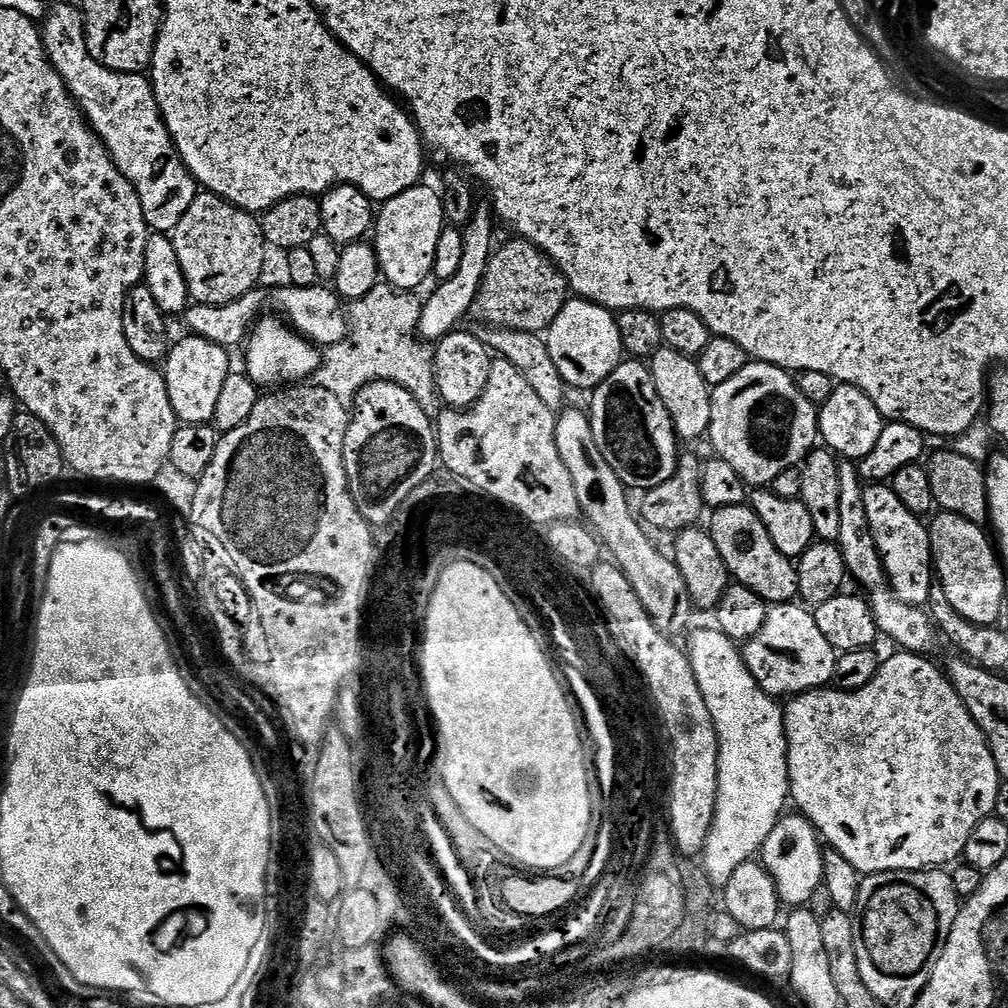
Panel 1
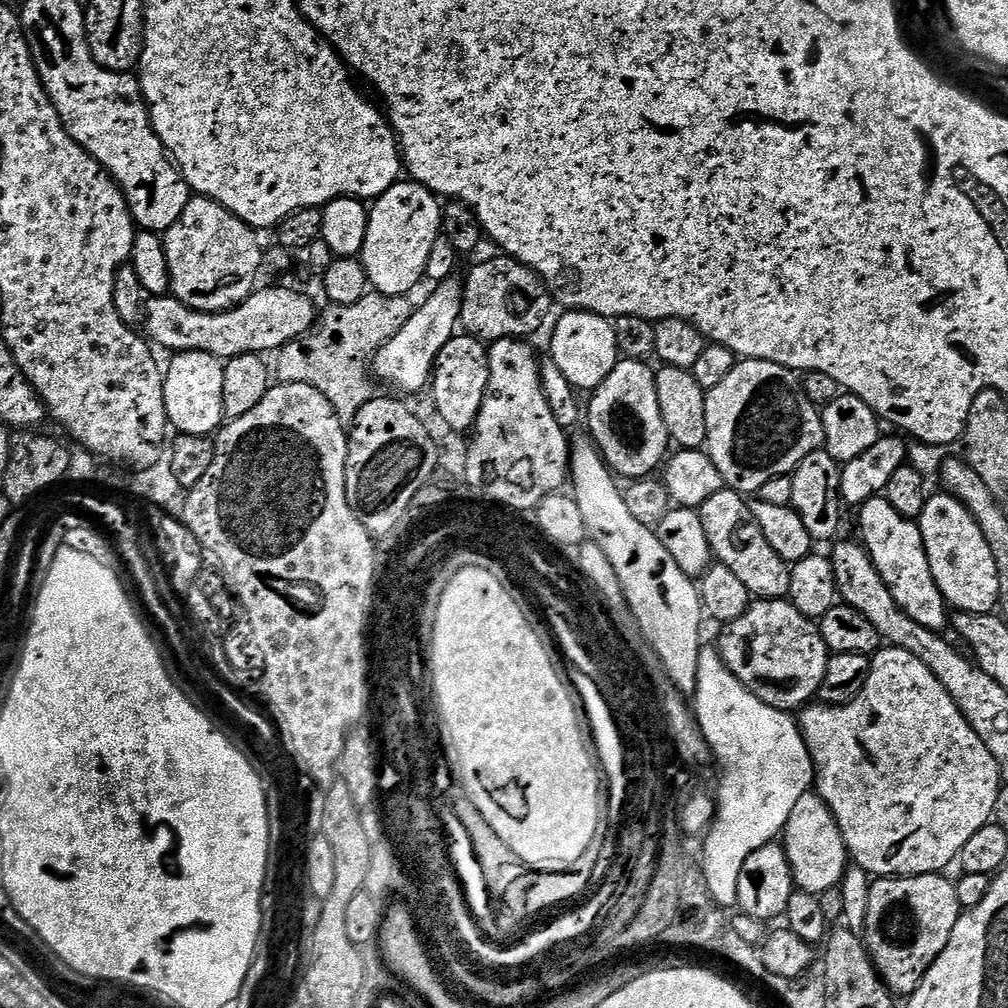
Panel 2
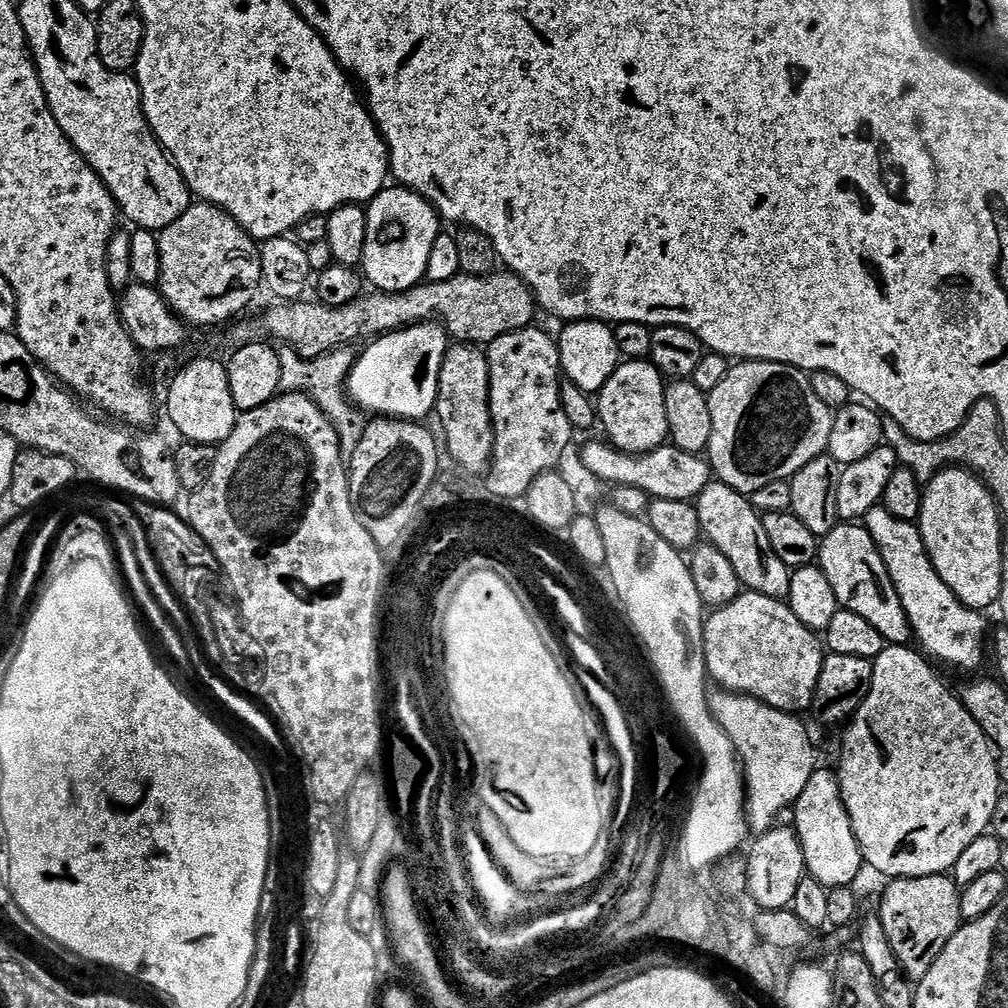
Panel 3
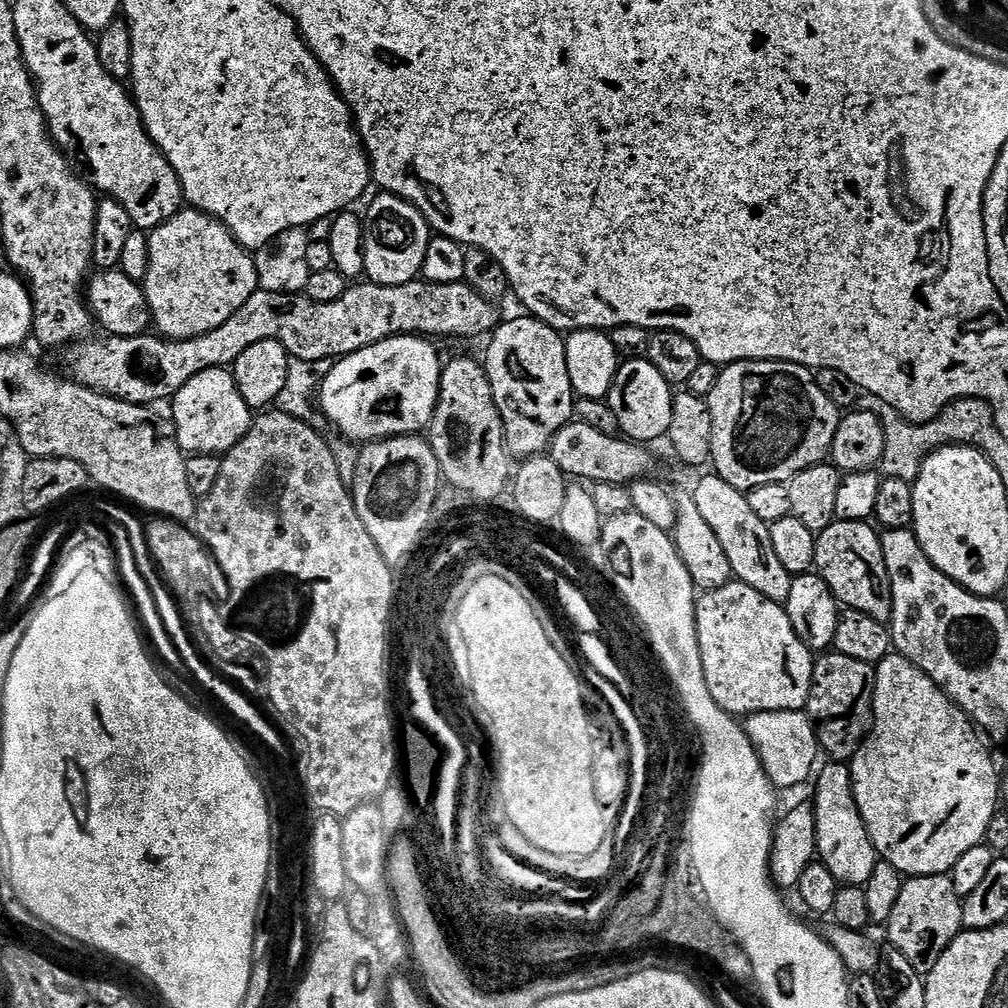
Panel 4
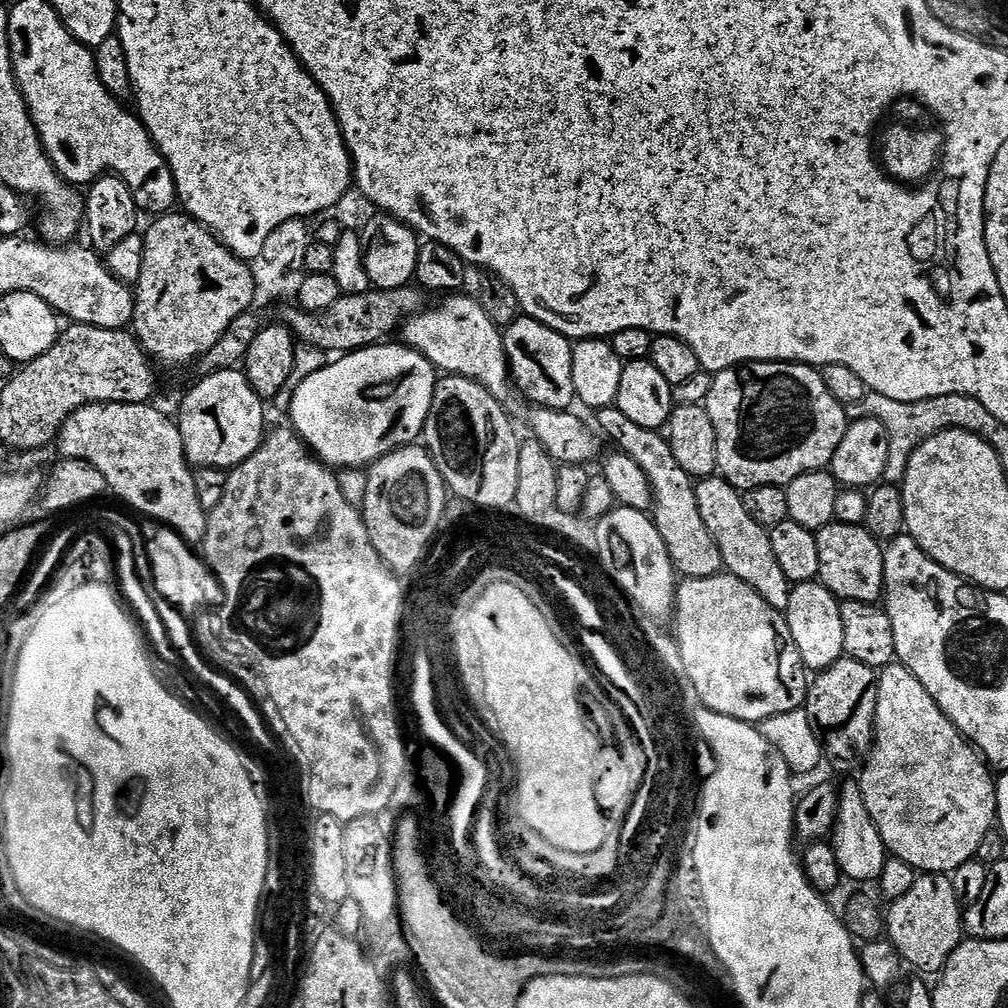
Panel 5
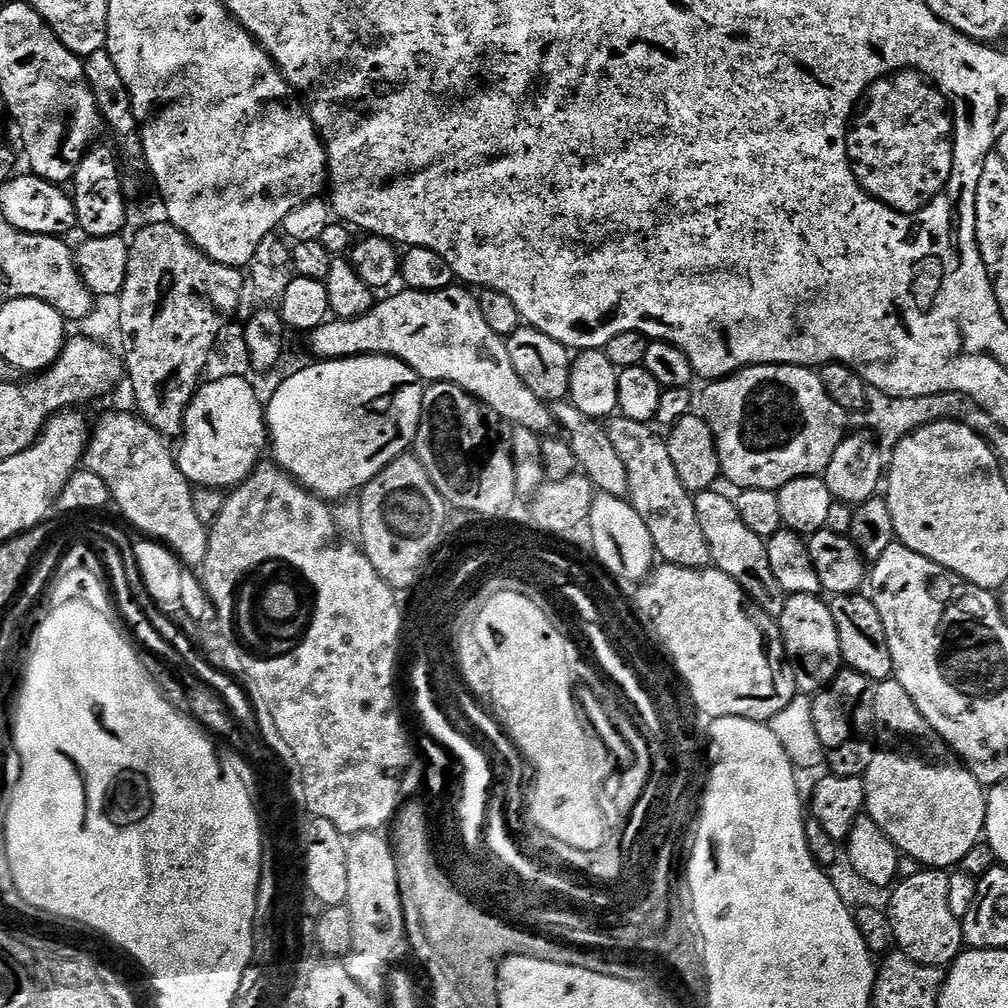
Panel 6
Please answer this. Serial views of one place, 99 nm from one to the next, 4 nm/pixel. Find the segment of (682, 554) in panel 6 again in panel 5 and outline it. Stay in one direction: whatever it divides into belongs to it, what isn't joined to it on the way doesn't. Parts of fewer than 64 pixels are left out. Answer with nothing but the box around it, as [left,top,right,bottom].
[595,406,725,578]

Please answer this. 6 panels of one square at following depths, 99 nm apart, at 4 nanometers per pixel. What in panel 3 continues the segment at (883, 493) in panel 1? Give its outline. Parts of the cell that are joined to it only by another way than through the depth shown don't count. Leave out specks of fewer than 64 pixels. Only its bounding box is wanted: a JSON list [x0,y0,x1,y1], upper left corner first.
[862,506,990,672]

